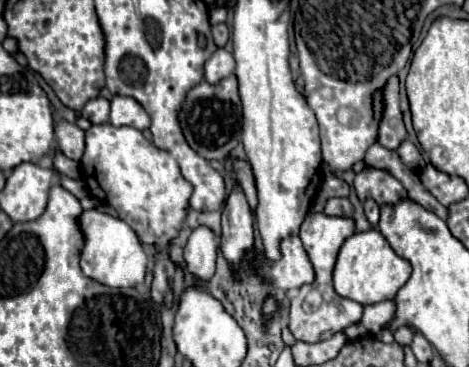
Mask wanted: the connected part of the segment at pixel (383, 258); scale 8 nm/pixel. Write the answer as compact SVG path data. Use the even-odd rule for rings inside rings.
M369 229L363 233L353 233L341 247L335 271L333 271L333 283L335 291L341 297L353 299L361 305L371 305L379 303L385 299L393 299L397 291L407 283L411 275L411 265L407 259L399 257L387 239L379 233L379 229Z

